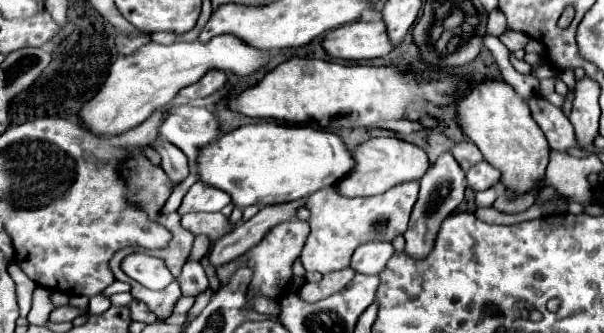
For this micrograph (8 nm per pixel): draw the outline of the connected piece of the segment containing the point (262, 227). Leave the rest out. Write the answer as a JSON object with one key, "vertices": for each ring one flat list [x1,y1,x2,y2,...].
{"vertices":[[296,199,294,203,278,203,264,207,252,219,236,225,236,229,230,235,218,239,208,255,208,261,214,267,220,267,244,255,250,247,258,245,272,227,294,219,300,207,304,207,304,199]]}

